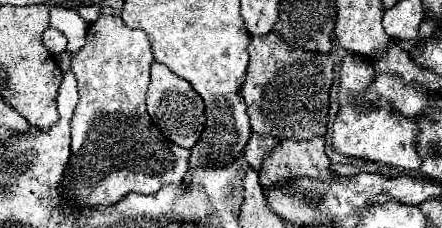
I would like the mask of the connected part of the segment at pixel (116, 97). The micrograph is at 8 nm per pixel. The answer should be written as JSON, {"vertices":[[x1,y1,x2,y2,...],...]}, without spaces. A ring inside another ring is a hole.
{"vertices":[[100,16,86,36,82,50,72,54,72,72,78,82,80,102,74,110,71,121,71,154,64,172,58,198,70,198,70,212,84,208,112,206,126,198,128,194,156,194,166,184,182,184,184,174,188,172,190,150,180,148,164,138,164,134,152,124,152,118,146,112,146,88,150,82,150,64,152,64,150,40,142,30,132,30,122,24,120,16]]}

